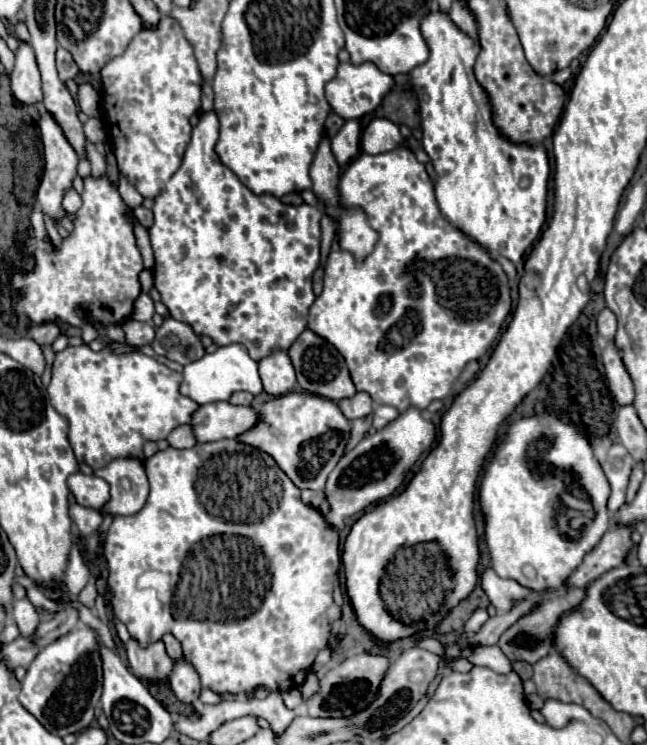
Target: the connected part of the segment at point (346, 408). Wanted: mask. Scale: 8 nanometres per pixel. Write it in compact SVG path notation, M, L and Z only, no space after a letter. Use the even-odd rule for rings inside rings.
M355 393L349 399L341 399L339 407L341 407L341 413L349 421L353 421L353 419L361 419L361 417L371 415L371 411L373 411L373 399L367 393Z

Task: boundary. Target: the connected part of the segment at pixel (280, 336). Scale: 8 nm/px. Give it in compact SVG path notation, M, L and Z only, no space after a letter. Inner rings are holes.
M207 111L191 133L181 167L165 183L165 191L155 197L155 223L149 229L155 253L153 277L161 301L173 319L189 323L197 335L209 335L221 347L243 343L249 355L261 361L275 349L289 349L307 327L309 307L315 301L311 277L319 265L321 211L307 203L283 205L273 195L255 195L249 191L219 161L213 149L217 139L217 113Z

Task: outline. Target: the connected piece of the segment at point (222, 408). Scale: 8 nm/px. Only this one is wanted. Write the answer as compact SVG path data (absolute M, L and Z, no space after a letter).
M207 403L201 405L191 419L193 435L199 443L211 443L221 439L235 439L247 429L251 429L257 421L257 413L253 407L241 407L231 403Z

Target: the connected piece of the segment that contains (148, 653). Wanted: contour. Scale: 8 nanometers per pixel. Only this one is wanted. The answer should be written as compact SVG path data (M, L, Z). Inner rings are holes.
M137 639L127 641L127 657L133 675L141 679L155 679L163 681L173 669L173 659L169 659L163 641L159 639L157 643L149 643L143 647L137 643Z

